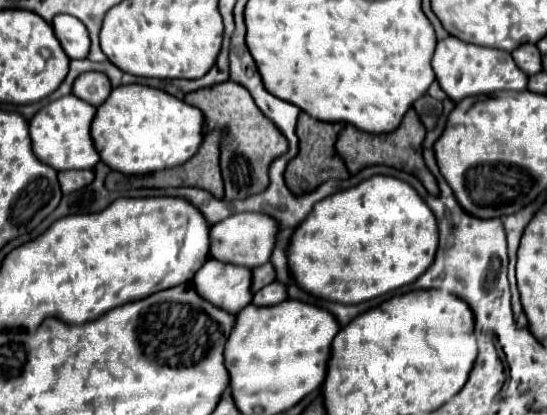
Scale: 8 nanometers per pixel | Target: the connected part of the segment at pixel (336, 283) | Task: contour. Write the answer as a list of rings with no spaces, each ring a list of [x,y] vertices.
[[[374,175],[356,187],[338,191],[314,205],[290,237],[286,251],[288,269],[296,279],[296,285],[314,297],[344,305],[362,303],[414,283],[434,261],[438,247],[436,231],[432,211],[408,183],[390,175]]]

